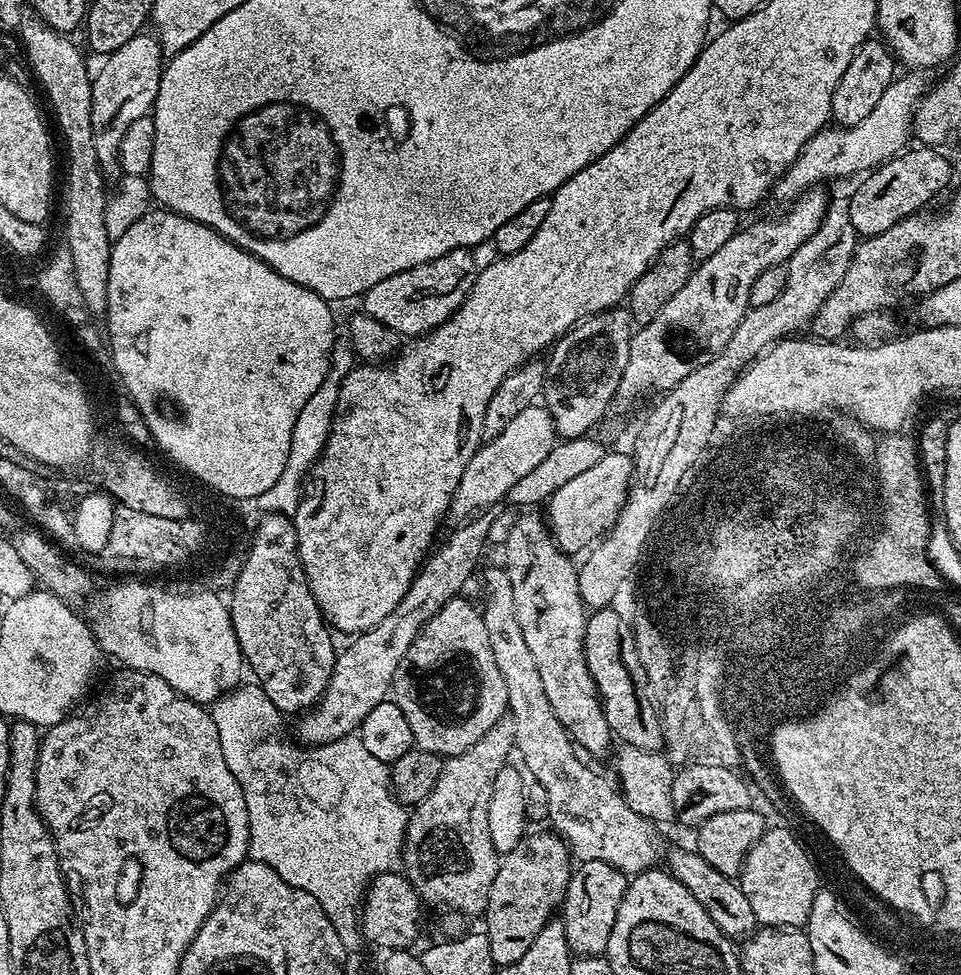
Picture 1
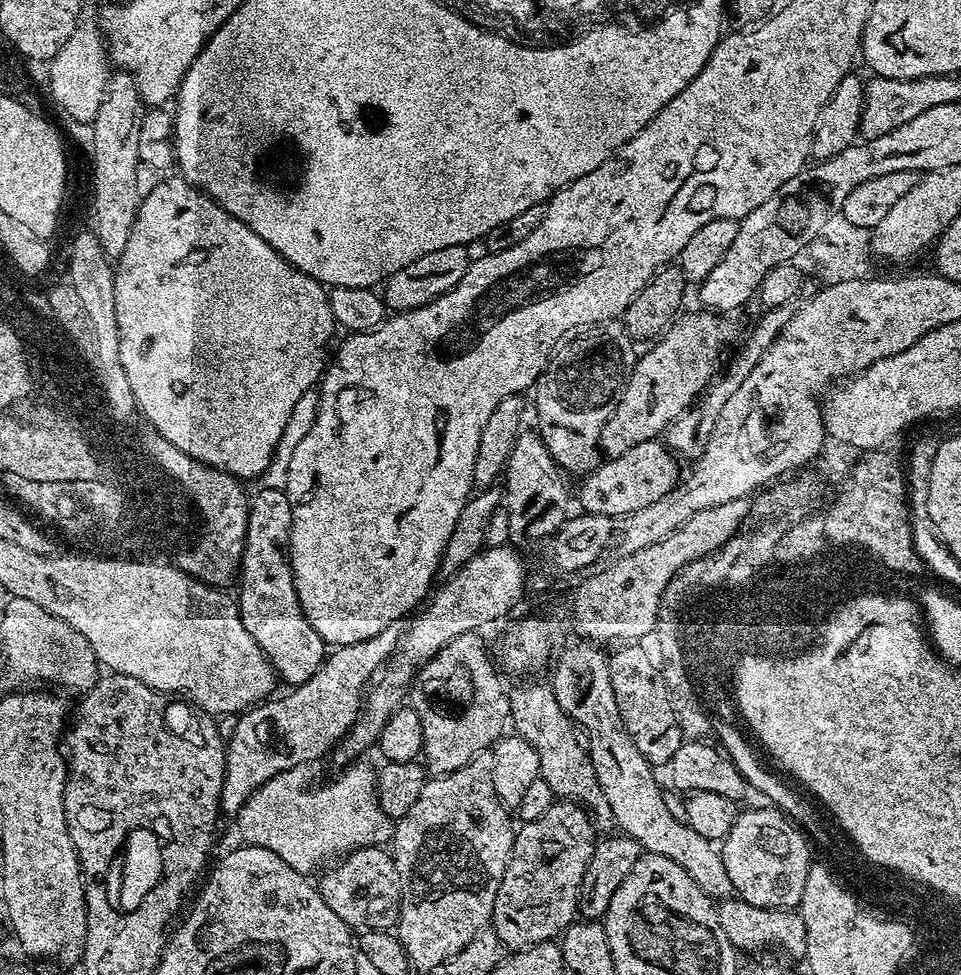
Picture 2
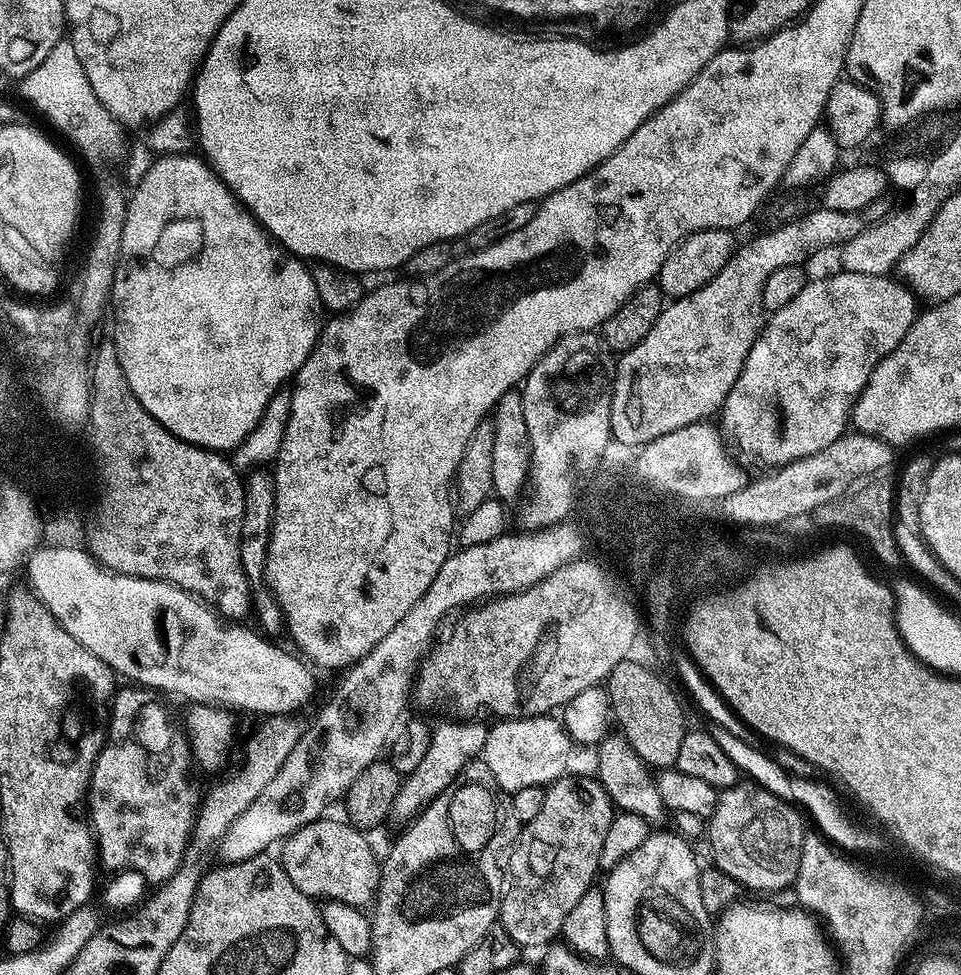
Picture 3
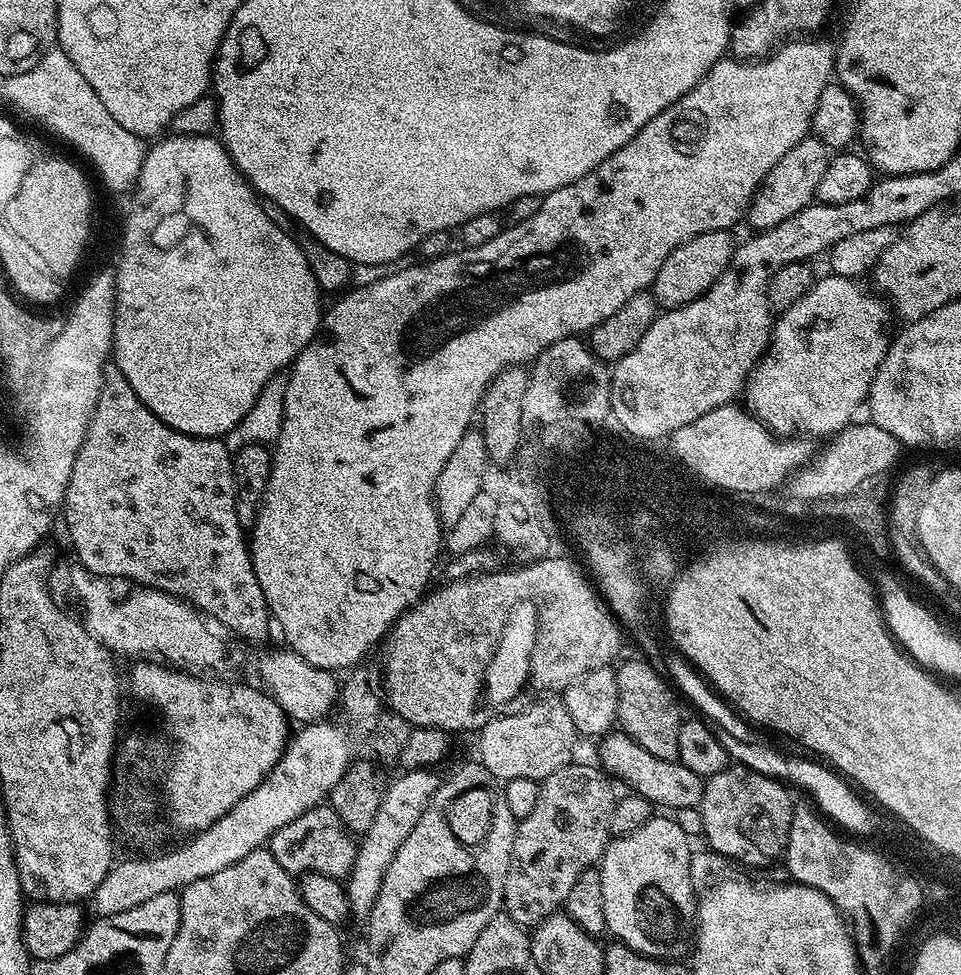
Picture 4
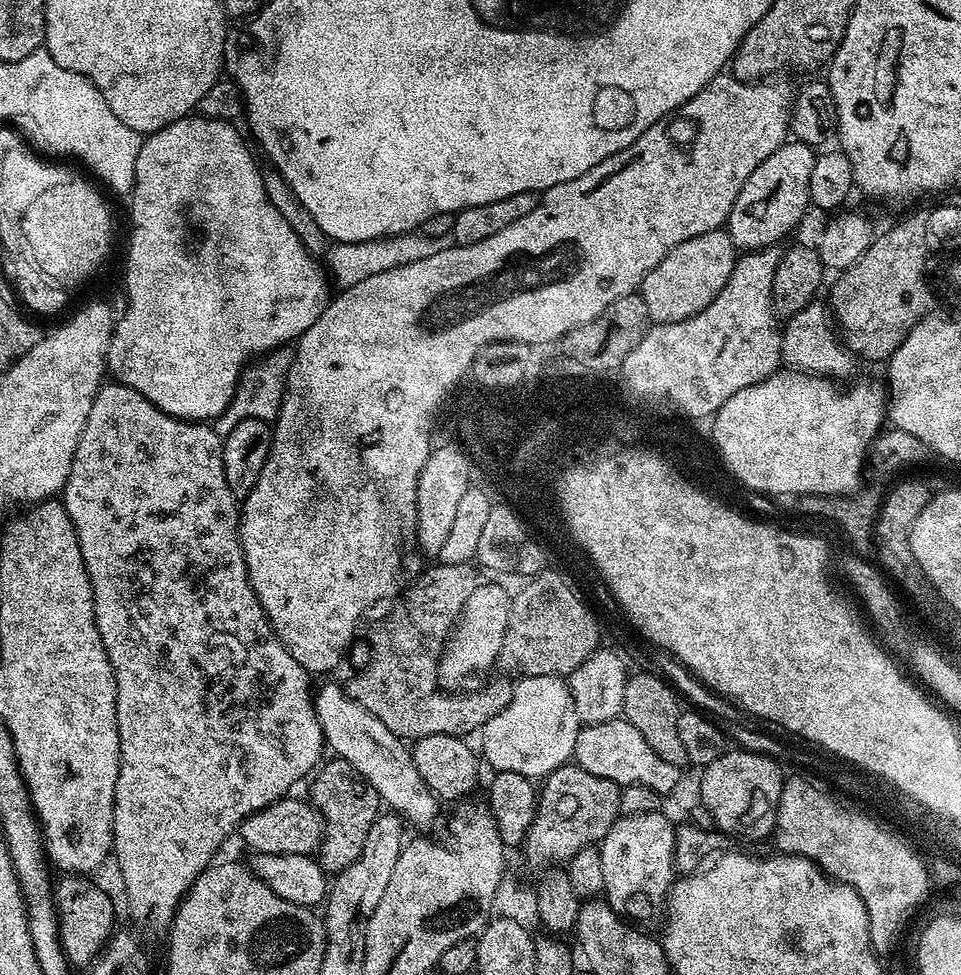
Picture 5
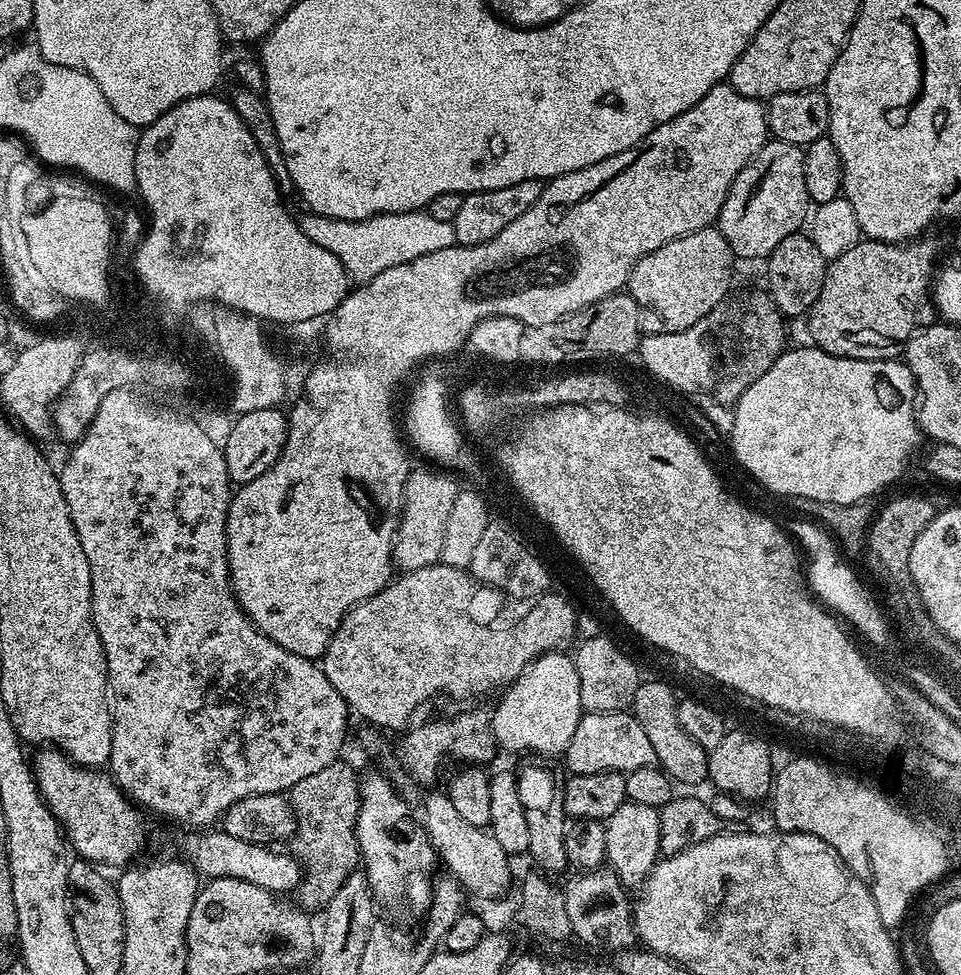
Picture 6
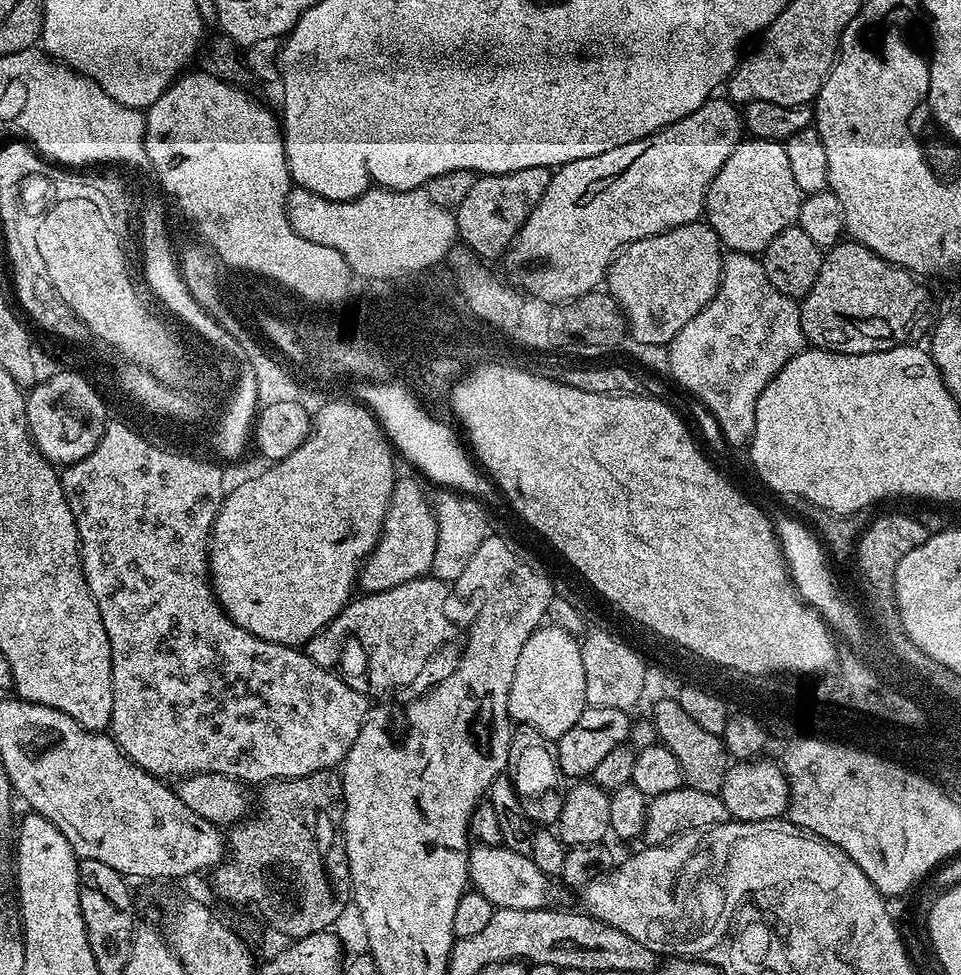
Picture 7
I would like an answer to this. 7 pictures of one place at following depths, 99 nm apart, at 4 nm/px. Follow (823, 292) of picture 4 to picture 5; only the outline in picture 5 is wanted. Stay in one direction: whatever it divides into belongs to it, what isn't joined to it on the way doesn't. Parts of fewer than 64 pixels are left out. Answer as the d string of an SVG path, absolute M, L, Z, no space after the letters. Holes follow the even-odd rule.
M810 303L801 312L787 317L782 328L782 360L785 365L813 376L844 380L855 370L858 360L838 335L829 305L820 303Z

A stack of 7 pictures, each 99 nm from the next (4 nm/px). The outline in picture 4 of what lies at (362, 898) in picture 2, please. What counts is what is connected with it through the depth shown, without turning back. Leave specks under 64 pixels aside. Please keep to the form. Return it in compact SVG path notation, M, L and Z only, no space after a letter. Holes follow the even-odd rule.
M317 806L278 829L268 840L266 848L272 853L278 866L282 866L287 872L316 872L343 881L354 866L358 844L331 806Z

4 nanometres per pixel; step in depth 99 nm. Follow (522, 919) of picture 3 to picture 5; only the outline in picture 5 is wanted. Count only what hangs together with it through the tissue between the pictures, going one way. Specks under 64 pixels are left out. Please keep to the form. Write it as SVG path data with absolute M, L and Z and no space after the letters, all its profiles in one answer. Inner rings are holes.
M572 762L543 777L534 822L522 845L529 866L539 870L547 869L549 865L564 866L583 848L599 845L610 826L621 817L620 790L621 785L610 782L610 778L598 778L598 774L590 774Z

